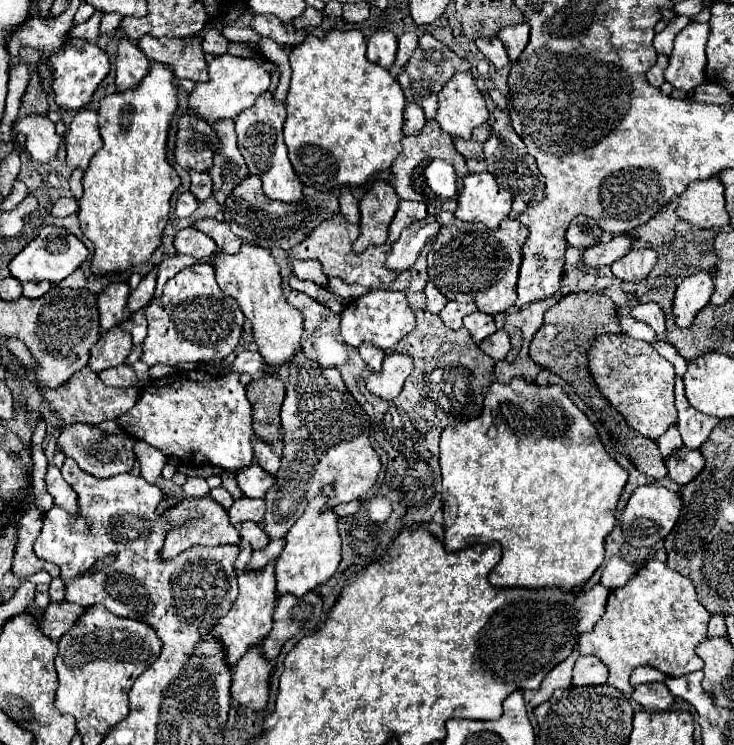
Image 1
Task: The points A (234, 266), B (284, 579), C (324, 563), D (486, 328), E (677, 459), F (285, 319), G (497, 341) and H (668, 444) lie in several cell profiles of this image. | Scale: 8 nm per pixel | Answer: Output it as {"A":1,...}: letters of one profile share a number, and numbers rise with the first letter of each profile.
{"A":1,"B":2,"C":2,"D":3,"E":4,"F":1,"G":5,"H":6}

